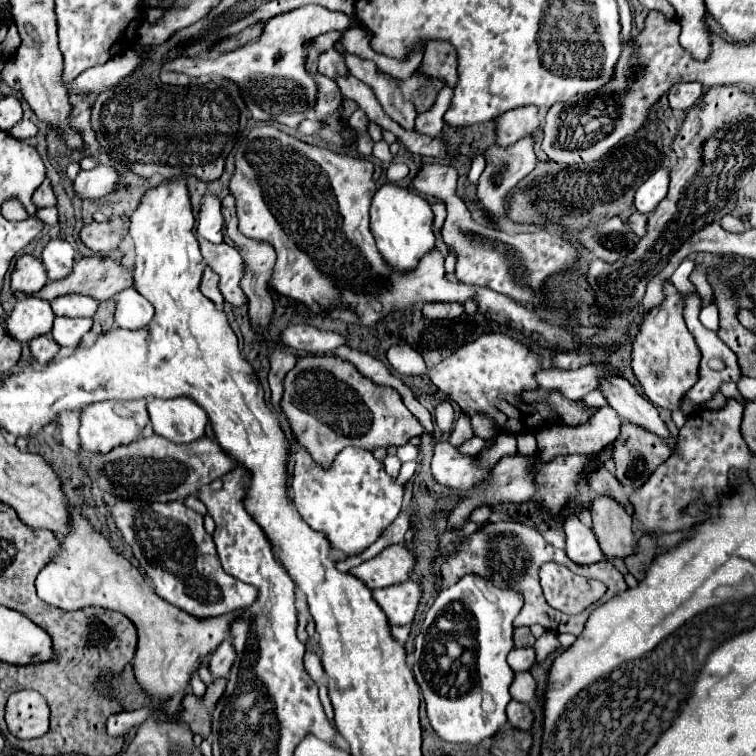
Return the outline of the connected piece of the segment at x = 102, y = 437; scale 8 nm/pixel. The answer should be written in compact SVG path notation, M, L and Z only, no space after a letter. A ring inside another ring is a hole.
M101 401L101 403L91 403L81 411L81 451L83 453L109 453L111 449L135 441L143 427L147 425L149 415L145 401Z

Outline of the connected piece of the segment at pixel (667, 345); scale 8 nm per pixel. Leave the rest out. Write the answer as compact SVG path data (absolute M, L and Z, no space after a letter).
M667 283L665 285L665 301L659 309L653 309L647 313L647 317L641 323L641 331L633 341L633 353L631 353L631 367L635 377L645 389L645 395L663 409L677 411L687 391L697 383L699 375L699 361L701 353L695 345L693 335L685 327L683 319L683 303L679 299L677 289Z

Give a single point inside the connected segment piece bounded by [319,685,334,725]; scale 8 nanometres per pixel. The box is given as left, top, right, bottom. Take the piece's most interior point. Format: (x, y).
(323, 691)

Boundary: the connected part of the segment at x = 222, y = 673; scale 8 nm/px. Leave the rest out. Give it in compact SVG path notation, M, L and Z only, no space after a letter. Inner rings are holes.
M225 639L213 653L209 659L209 671L213 673L213 677L227 677L231 671L231 665L235 661L235 651L229 639Z

